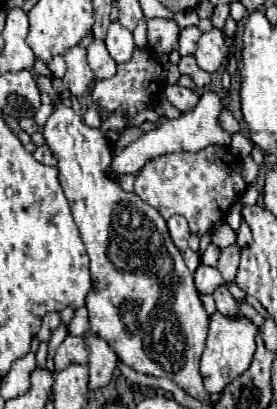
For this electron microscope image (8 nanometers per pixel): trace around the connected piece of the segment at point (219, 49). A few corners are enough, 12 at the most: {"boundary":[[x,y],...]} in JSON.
{"boundary":[[222,31],[202,33],[194,57],[208,73],[226,59]]}

